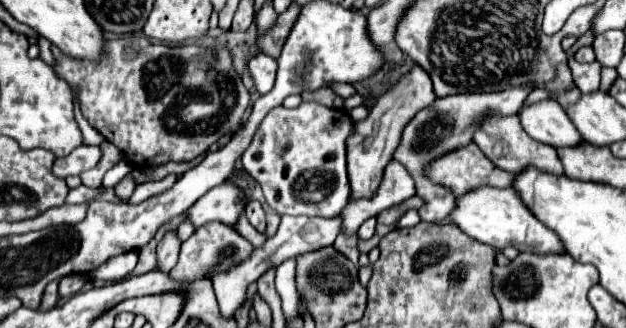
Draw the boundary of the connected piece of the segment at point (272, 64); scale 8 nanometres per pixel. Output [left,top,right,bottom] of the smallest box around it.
[247,54,277,94]

